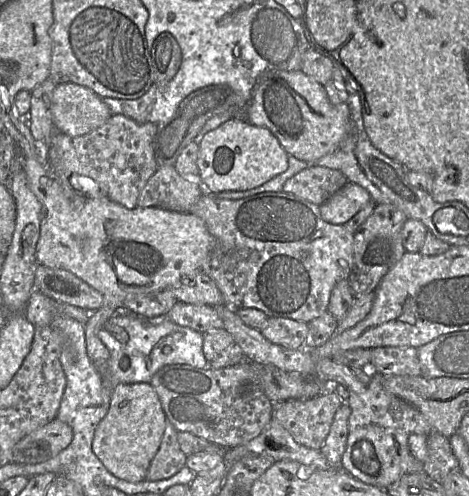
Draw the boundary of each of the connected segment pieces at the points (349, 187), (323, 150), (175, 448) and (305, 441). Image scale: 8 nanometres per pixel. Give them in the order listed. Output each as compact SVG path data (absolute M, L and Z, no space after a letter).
M347 183L330 199L320 205L323 220L334 225L344 225L371 200L363 187Z
M272 70L263 74L254 87L246 120L268 128L290 156L310 164L334 152L351 129L346 102L332 104L324 85L302 71Z
M167 421L161 445L148 467L145 480L168 479L186 466L186 460L187 455L178 443L178 431Z
M333 391L310 399L291 399L273 404L272 419L287 429L302 446L320 450L335 413L344 402Z

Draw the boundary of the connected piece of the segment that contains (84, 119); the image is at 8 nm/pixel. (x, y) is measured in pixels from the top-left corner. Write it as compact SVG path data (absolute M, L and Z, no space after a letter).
M65 83L54 89L52 119L57 132L82 136L101 127L111 116L103 99L84 86Z

